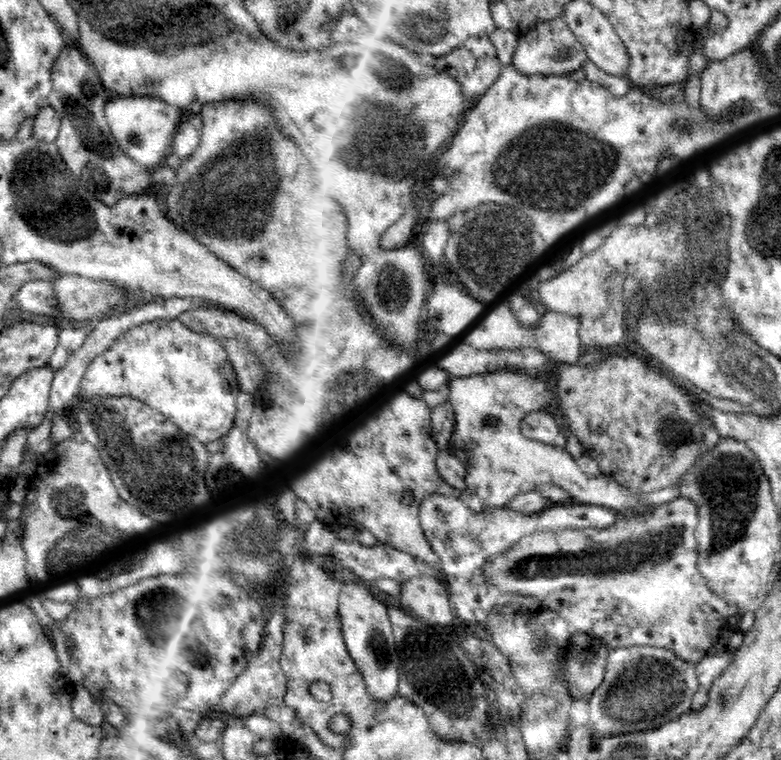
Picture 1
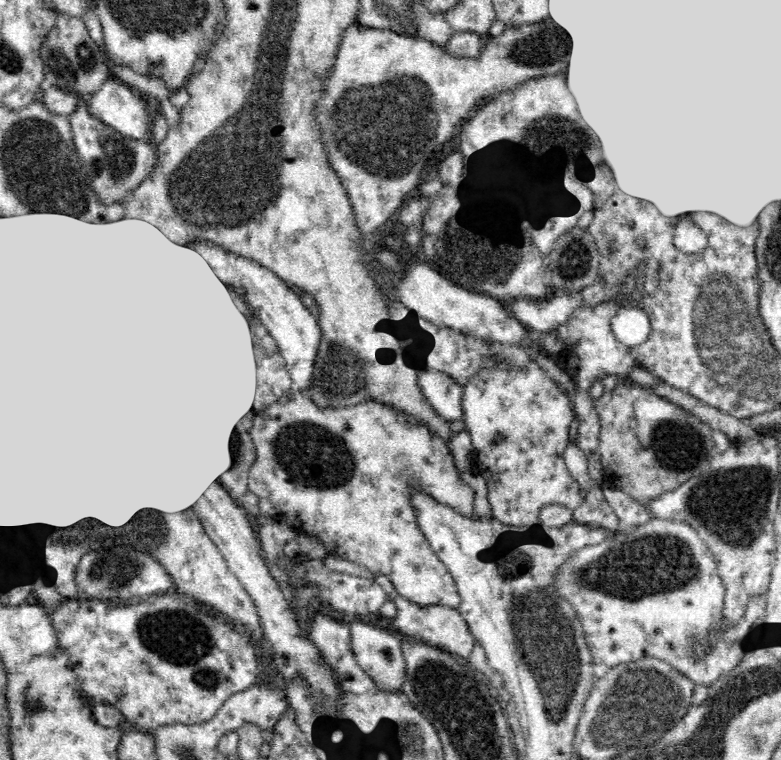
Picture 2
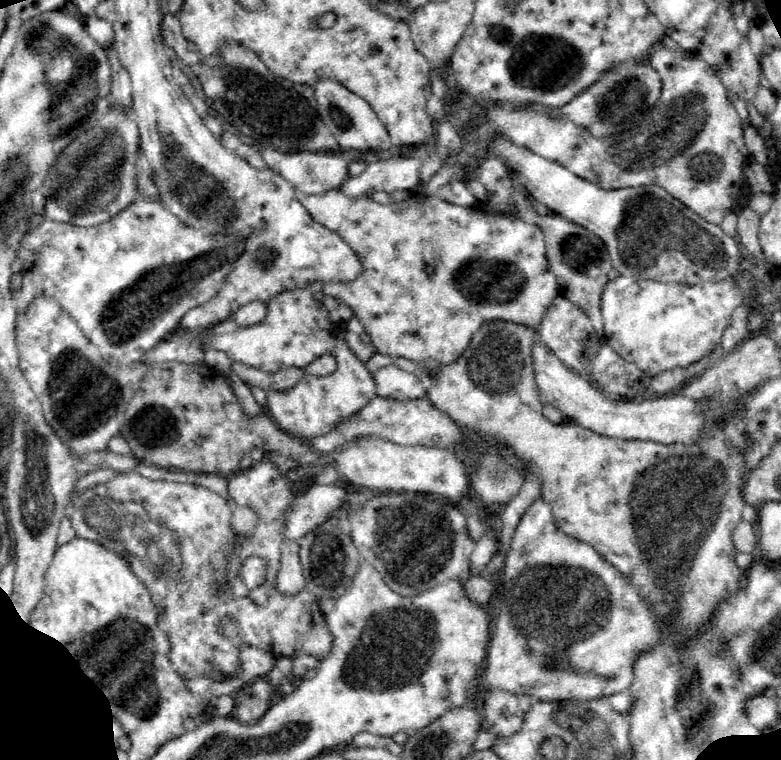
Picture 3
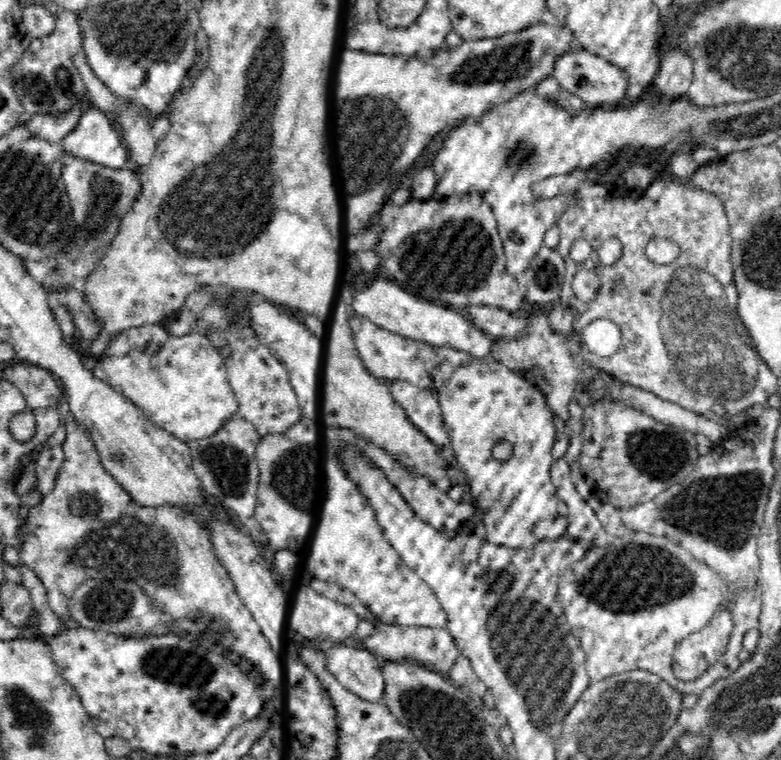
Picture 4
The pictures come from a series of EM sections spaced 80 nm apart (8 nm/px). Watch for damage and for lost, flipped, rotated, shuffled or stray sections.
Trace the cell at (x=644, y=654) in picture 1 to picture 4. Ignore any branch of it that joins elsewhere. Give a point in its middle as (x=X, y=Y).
(x=619, y=719)

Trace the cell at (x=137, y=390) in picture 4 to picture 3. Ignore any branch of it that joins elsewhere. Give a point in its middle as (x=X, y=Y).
(x=655, y=327)

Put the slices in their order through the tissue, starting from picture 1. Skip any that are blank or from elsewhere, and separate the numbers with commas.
1, 3, 2, 4

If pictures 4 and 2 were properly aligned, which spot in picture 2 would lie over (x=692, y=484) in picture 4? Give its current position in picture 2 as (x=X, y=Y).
(x=710, y=476)

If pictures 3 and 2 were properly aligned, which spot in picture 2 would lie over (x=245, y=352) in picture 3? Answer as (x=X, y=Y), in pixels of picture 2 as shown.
(x=565, y=482)

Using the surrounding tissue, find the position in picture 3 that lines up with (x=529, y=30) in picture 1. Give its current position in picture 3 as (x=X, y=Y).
(x=466, y=759)

